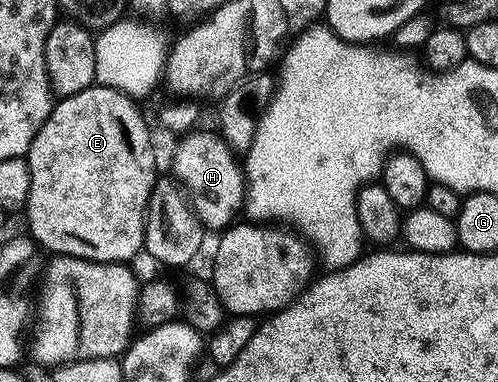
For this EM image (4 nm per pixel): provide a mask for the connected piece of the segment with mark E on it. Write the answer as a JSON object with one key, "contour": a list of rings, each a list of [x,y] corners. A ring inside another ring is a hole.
{"contour":[[[93,84],[89,89],[80,91],[71,97],[63,97],[55,104],[48,119],[40,127],[36,139],[32,139],[32,147],[25,159],[30,165],[31,189],[24,206],[26,221],[30,224],[29,236],[43,249],[51,249],[51,254],[63,257],[79,257],[85,261],[100,261],[103,263],[130,263],[133,257],[143,252],[146,240],[146,208],[150,202],[150,192],[160,170],[154,166],[154,141],[150,138],[150,129],[137,109],[135,98],[128,97],[118,89],[109,89],[100,84]]]}

